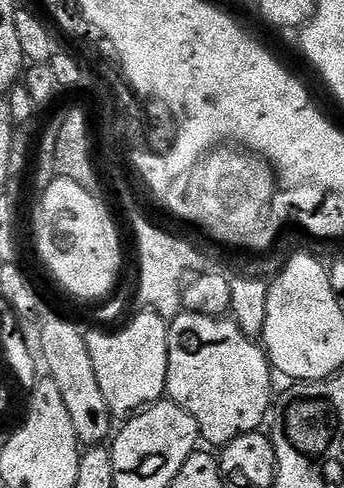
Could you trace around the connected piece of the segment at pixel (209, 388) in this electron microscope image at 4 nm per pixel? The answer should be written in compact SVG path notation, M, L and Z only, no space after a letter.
M182 311L167 329L169 366L167 391L170 403L184 408L199 427L199 435L216 446L233 442L241 434L258 432L273 408L273 369L266 351L246 336L227 316L206 316Z

